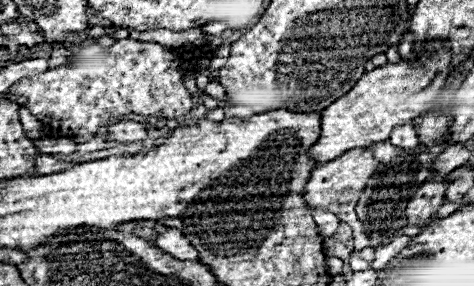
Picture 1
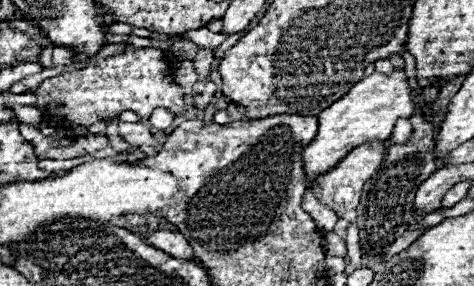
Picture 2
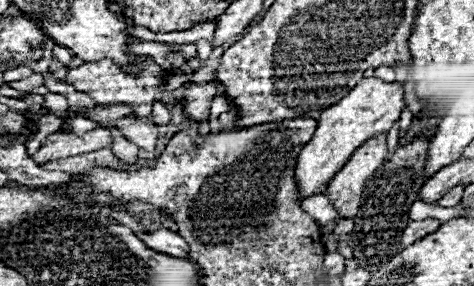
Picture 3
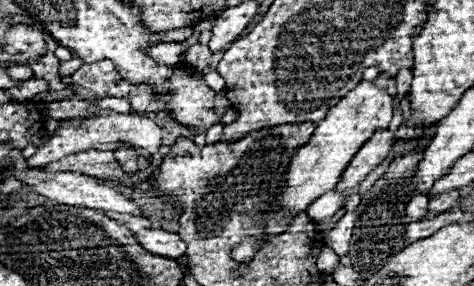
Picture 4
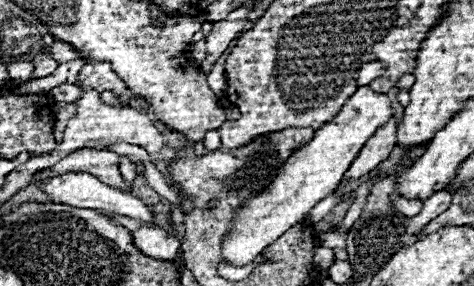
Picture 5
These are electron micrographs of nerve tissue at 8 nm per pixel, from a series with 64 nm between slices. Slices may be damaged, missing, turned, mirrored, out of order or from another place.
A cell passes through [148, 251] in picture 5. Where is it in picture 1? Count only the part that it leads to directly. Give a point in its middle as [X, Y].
[173, 242]

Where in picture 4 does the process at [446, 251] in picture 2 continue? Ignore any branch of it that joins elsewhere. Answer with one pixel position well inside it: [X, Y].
[425, 271]

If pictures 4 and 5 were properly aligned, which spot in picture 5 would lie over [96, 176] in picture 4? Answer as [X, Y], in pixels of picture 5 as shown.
[96, 176]

